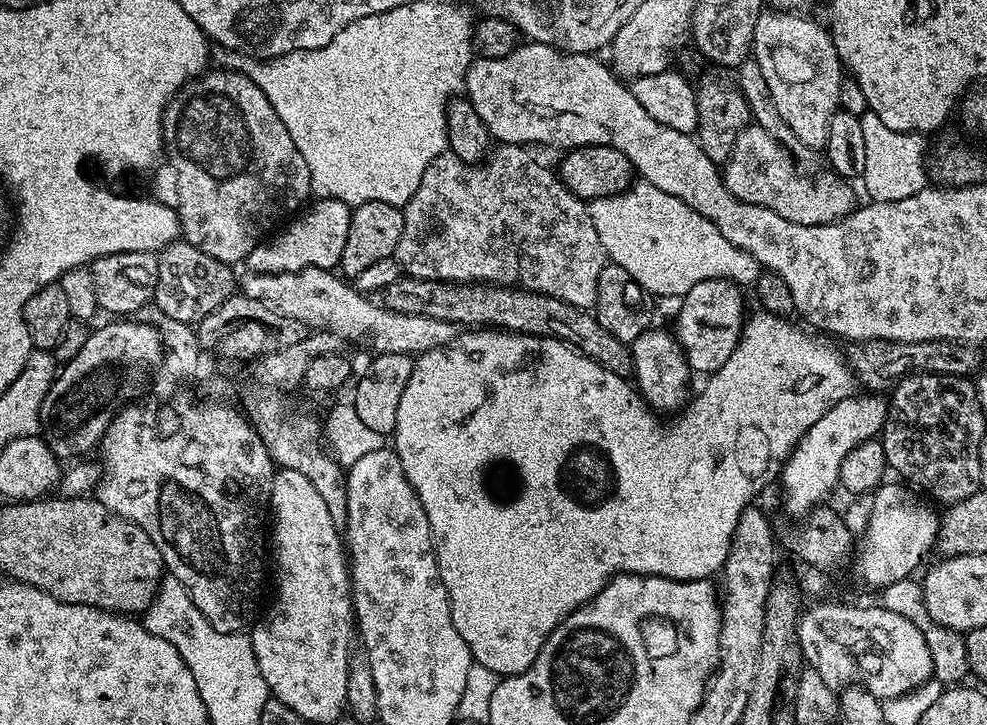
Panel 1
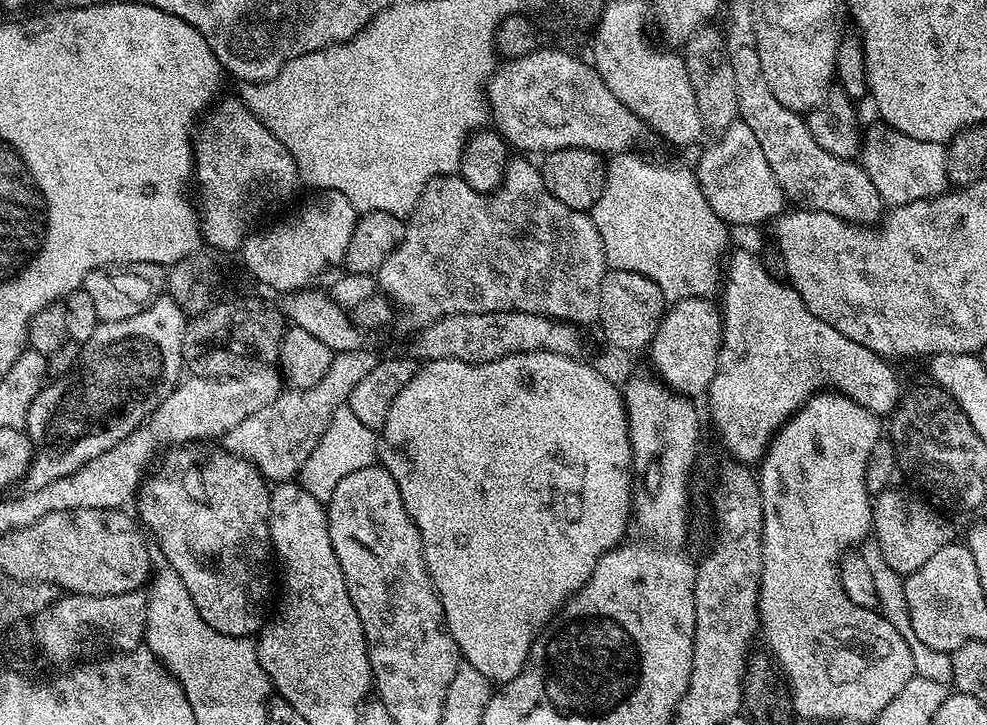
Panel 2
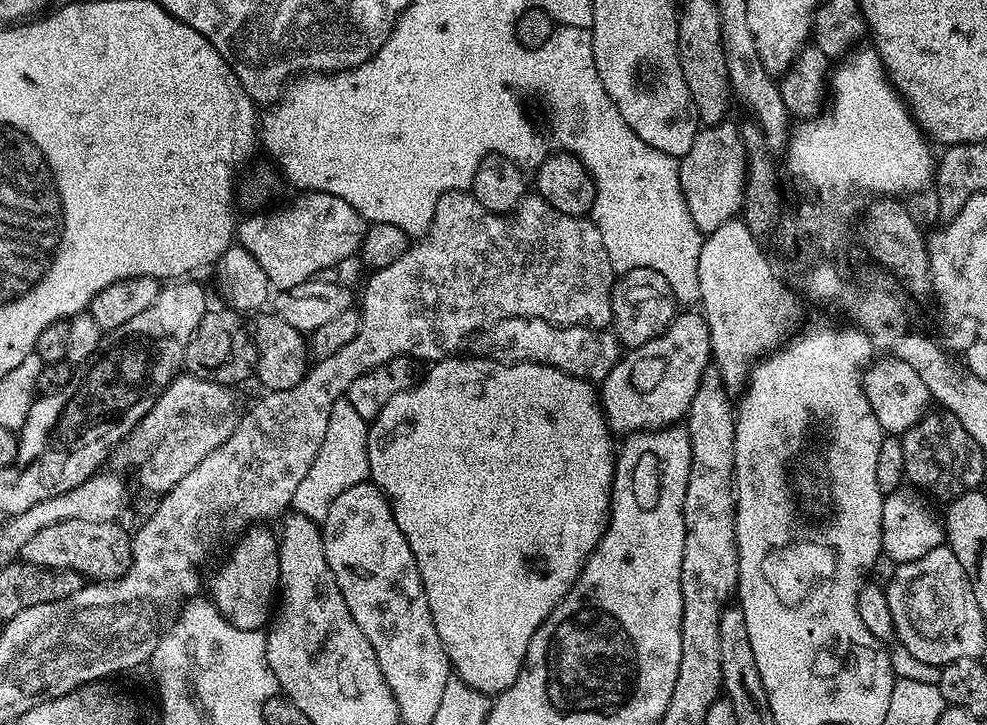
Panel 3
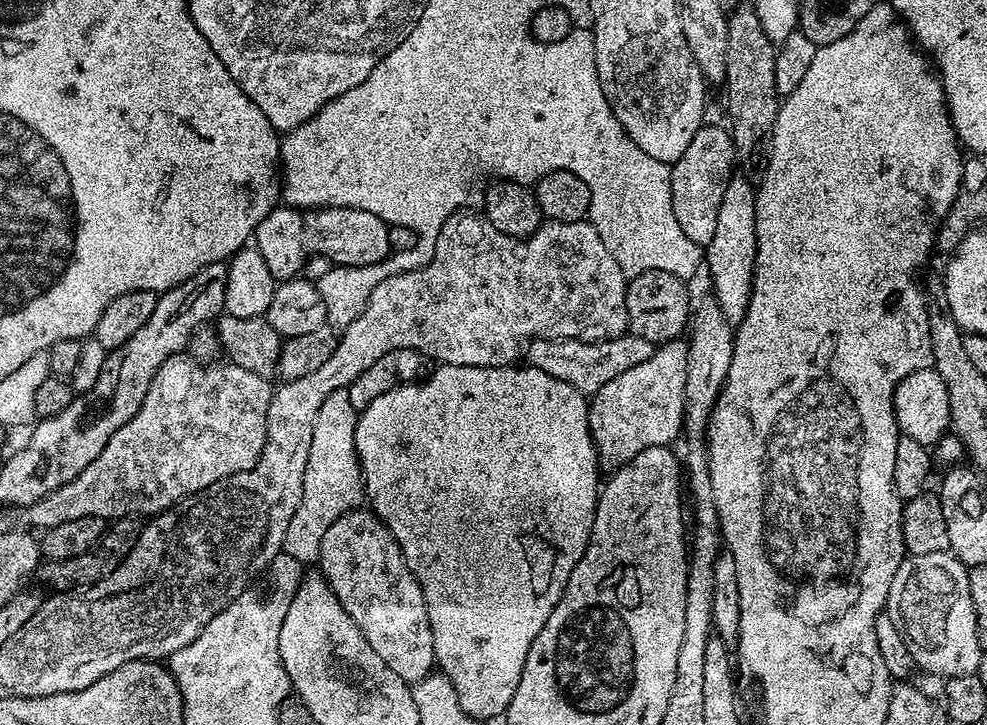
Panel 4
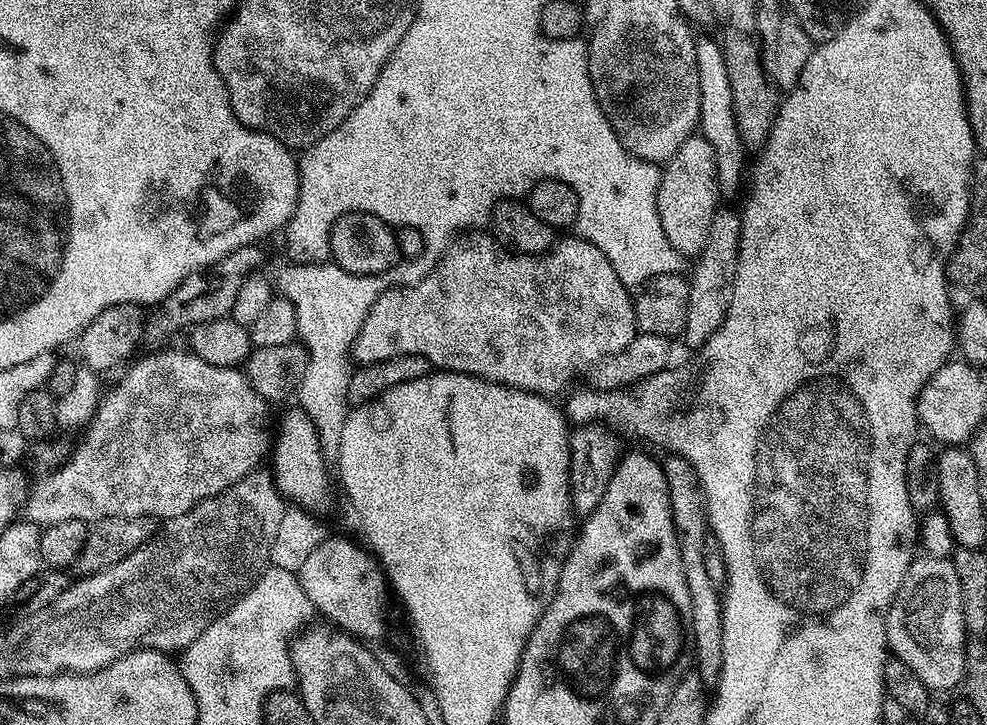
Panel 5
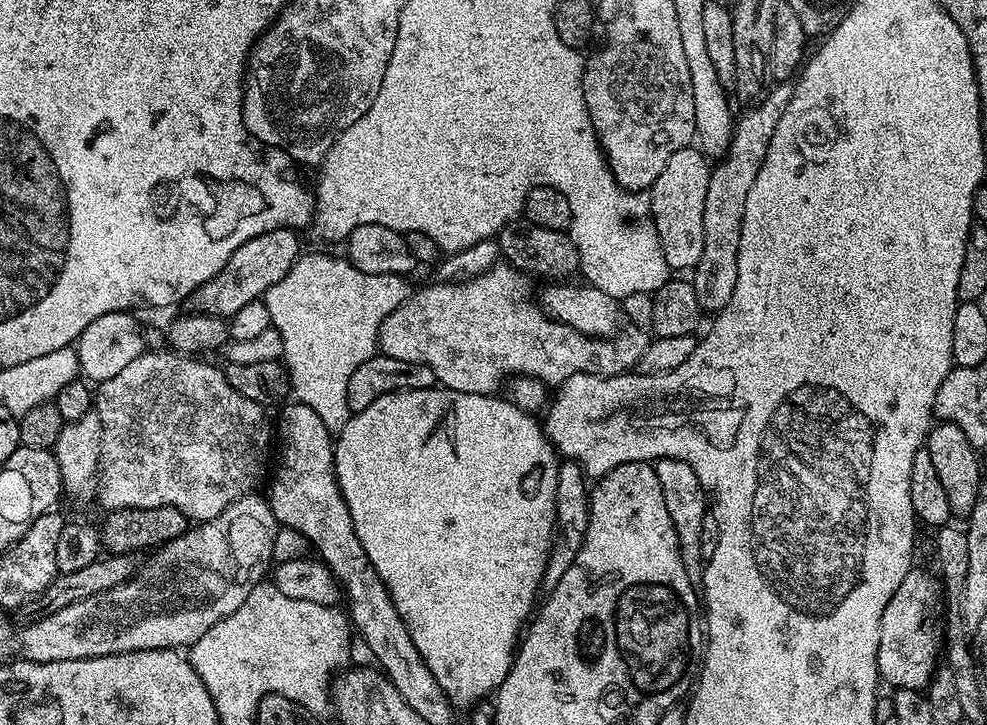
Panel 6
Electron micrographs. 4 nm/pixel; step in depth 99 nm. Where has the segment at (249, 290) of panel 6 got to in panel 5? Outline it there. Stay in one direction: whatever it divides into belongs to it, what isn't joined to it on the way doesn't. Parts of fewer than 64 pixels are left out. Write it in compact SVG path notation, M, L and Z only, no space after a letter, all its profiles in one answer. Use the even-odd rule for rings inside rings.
M247 244L234 250L226 258L209 268L201 268L199 272L190 274L165 300L155 305L153 314L146 324L147 339L164 340L175 332L183 333L191 329L193 324L201 324L207 320L222 320L231 313L238 292L248 276L260 268L264 256L259 252L256 244ZM184 328L184 329L183 329Z

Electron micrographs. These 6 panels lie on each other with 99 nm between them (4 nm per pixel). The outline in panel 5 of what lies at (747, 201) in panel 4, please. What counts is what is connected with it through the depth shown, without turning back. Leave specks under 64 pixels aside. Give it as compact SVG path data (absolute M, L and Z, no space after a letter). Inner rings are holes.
M700 36L696 41L696 61L698 62L698 125L699 135L710 142L710 150L714 150L716 163L716 183L721 197L732 196L740 188L740 175L744 172L745 144L739 137L738 127L734 120L733 96L730 81L726 74L726 58L721 45Z

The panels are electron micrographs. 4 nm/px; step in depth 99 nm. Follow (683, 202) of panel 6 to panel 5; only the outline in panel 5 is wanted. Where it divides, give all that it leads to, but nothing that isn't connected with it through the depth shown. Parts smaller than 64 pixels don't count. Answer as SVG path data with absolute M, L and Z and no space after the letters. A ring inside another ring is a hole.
M693 134L678 146L675 154L663 165L660 185L657 190L657 212L662 230L670 246L681 257L695 257L702 250L712 225L714 214L718 211L718 185L716 183L716 163L710 142L699 134Z

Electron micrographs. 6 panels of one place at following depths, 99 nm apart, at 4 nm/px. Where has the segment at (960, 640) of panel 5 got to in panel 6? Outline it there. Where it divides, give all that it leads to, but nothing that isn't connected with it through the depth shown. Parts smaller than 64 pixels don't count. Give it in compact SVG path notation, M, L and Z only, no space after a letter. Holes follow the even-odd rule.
M913 570L902 578L902 586L894 590L890 602L886 602L886 610L882 610L882 630L880 631L880 641L878 642L878 658L876 668L880 672L880 679L886 685L892 684L893 689L915 688L919 690L927 689L928 683L936 674L938 661L936 655L941 655L942 640L940 644L940 632L936 629L936 615L940 612L940 592L941 585L932 578L928 572Z

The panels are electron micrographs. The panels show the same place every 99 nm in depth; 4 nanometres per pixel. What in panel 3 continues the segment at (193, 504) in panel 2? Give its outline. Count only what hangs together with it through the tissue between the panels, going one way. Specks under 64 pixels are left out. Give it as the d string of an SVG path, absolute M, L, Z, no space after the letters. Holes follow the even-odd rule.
M252 526L239 539L241 540L237 542L232 558L224 570L227 578L213 586L210 599L231 624L238 626L238 630L259 632L273 615L274 597L280 586L278 536L273 529L271 532L268 526Z

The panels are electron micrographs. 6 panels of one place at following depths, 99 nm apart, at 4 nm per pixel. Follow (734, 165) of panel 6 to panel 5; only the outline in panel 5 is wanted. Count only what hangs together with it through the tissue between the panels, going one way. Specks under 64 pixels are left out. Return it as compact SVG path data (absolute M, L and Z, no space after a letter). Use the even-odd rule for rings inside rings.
M721 207L712 219L706 242L695 257L696 265L692 268L692 276L687 281L689 286L689 306L686 307L686 324L682 333L693 350L704 347L704 343L722 326L726 318L726 310L730 310L730 298L734 294L734 274L736 259L740 249L740 212Z

